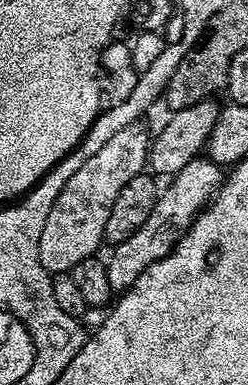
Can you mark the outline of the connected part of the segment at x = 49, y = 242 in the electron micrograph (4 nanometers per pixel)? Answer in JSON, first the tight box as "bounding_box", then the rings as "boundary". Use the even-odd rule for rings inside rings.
{"bounding_box":[39,123,150,275],"boundary":[[[134,123],[123,127],[97,154],[91,155],[71,179],[67,187],[55,199],[55,207],[49,209],[47,223],[43,223],[43,235],[39,235],[39,259],[51,275],[68,273],[83,259],[94,256],[105,240],[107,219],[112,215],[115,199],[123,185],[140,173],[146,172],[149,159],[150,134],[145,134],[144,124]]]}

